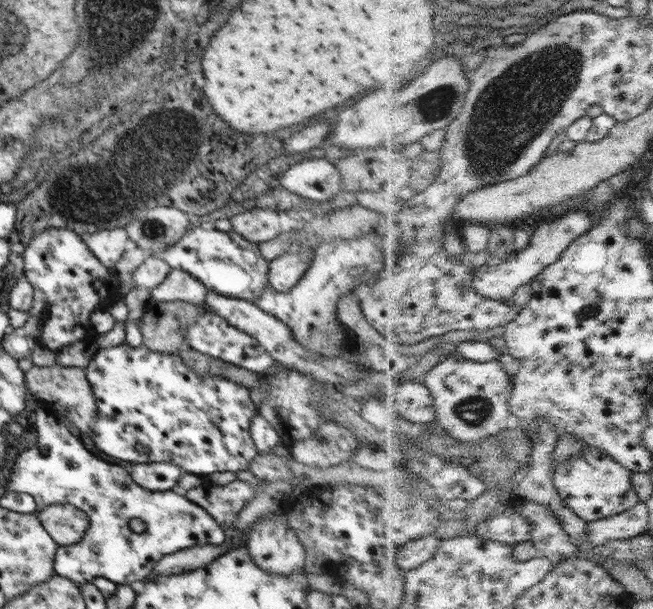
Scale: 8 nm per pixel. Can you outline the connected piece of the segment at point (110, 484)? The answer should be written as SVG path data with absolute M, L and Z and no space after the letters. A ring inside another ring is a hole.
M42 406L35 408L33 419L38 442L18 456L6 480L5 492L30 494L36 501L38 513L51 504L74 505L88 516L89 521L88 529L80 541L73 545L59 545L56 549L55 574L69 578L80 585L86 581L92 582L96 577L106 578L117 585L129 585L136 580L148 578L156 562L163 556L192 548L194 545L219 545L224 542L224 528L219 520L212 518L198 504L172 489L152 492L138 486L131 479L128 470L96 458L92 452L84 448L78 433L63 420L50 415ZM132 518L138 518L144 522L146 529L142 533L134 533L130 530L129 524Z

